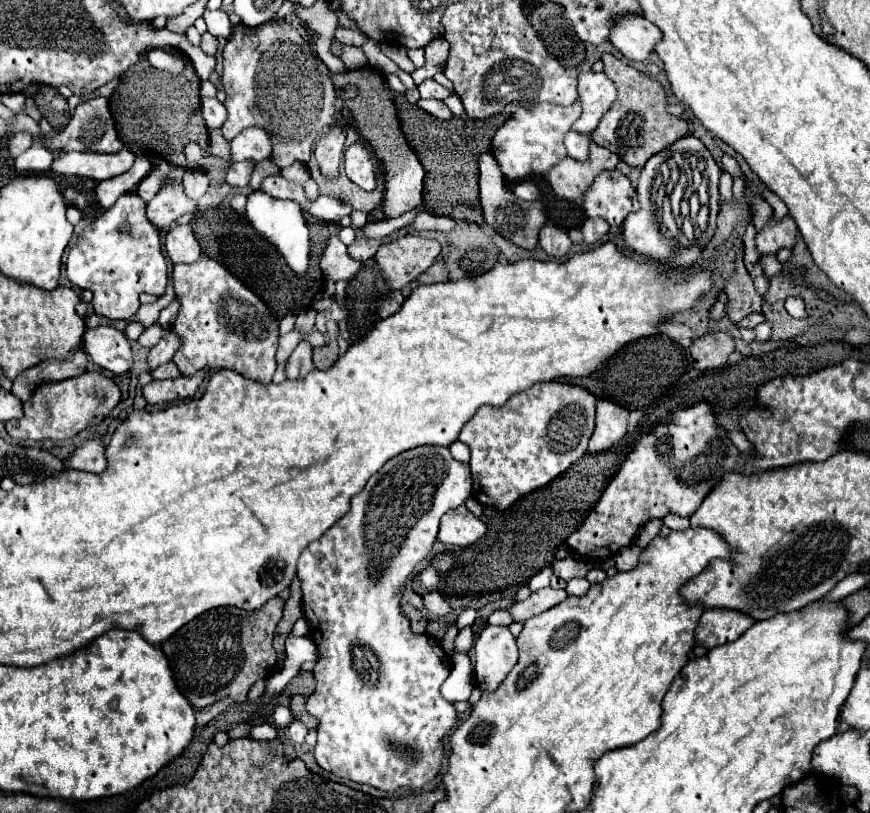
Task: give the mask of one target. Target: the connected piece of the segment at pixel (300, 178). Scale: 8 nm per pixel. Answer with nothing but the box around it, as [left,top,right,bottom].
[281,163,309,185]

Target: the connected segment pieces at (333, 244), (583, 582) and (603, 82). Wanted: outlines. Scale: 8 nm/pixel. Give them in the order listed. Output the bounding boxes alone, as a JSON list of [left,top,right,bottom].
[[319,235,361,281],[565,579,589,597],[573,71,617,133]]

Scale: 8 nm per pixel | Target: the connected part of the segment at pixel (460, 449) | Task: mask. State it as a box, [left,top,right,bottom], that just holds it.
[449,441,469,463]

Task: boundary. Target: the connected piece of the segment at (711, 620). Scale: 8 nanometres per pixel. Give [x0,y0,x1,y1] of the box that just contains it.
[695,609,755,649]

